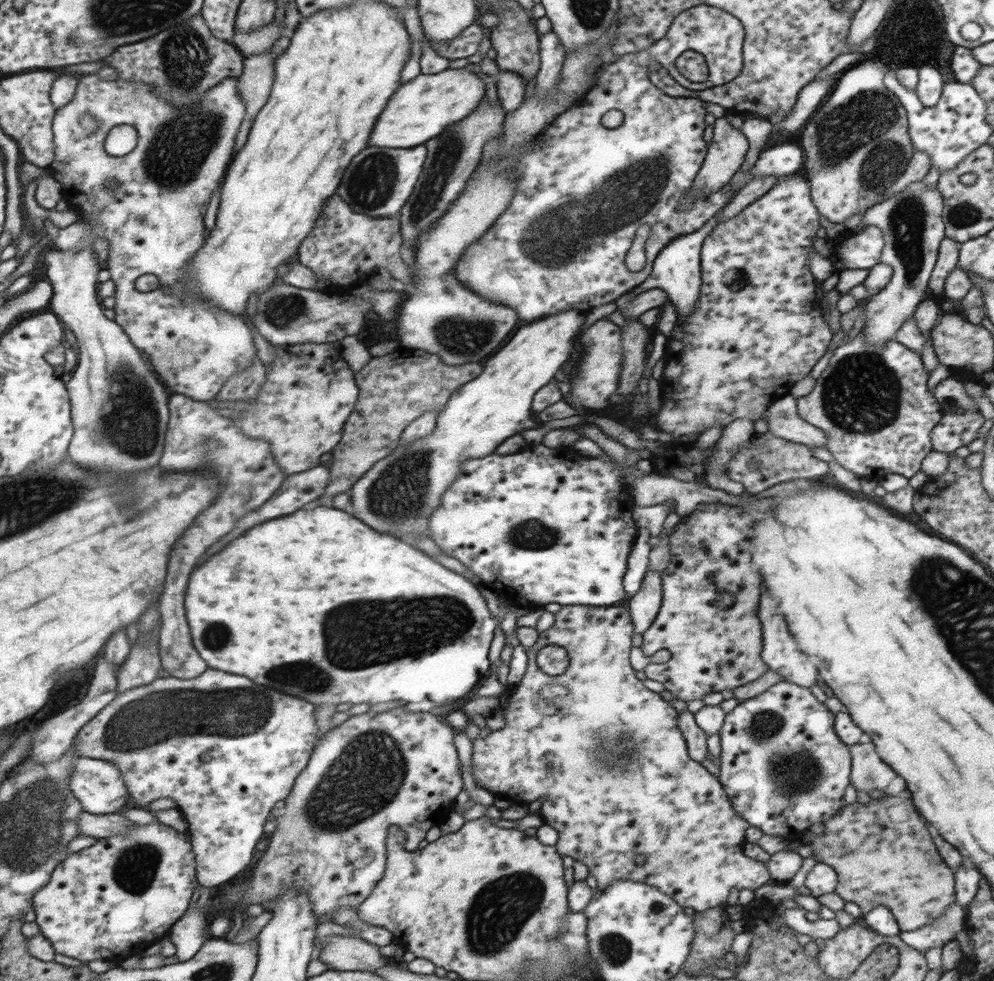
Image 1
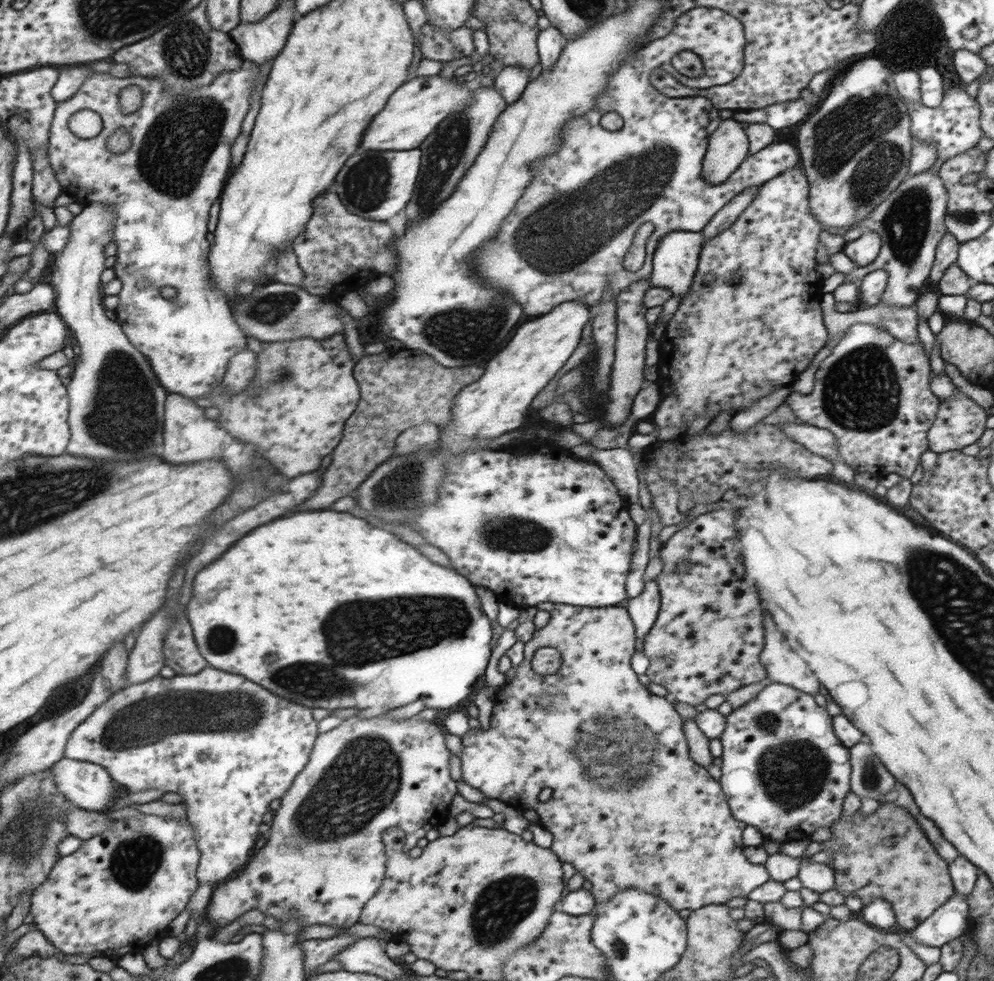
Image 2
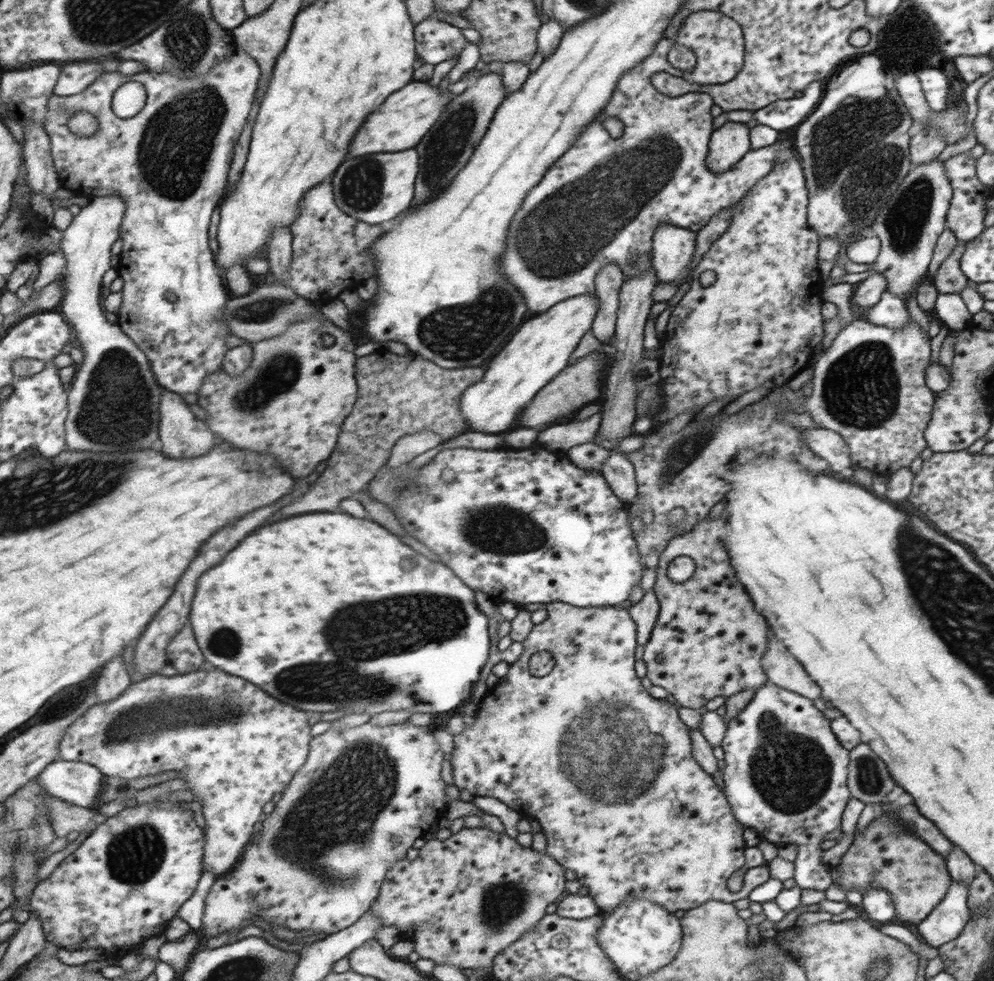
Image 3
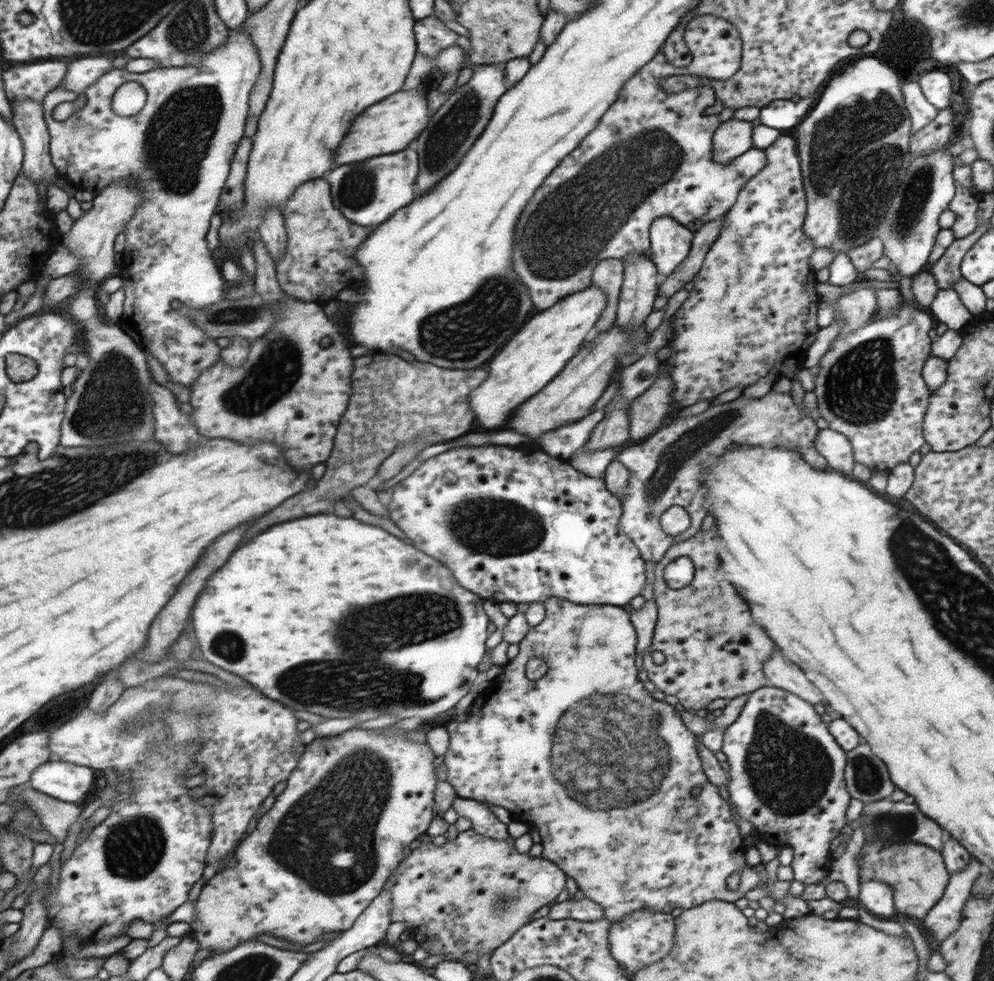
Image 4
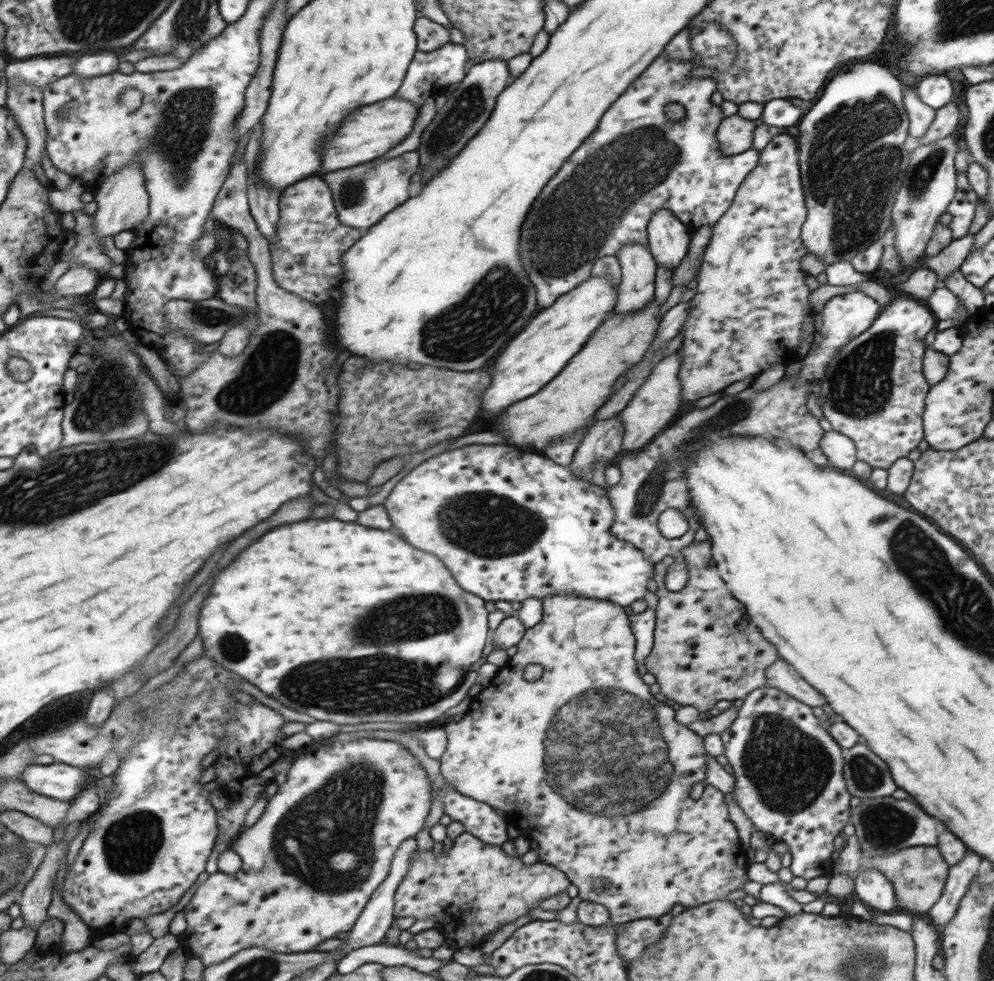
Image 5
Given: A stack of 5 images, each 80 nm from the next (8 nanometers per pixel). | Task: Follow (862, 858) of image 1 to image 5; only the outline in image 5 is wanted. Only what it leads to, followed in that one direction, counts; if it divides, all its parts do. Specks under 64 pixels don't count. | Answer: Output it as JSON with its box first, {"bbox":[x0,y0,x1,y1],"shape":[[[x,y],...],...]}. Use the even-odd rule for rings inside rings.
{"bbox":[863,846,952,914],"shape":[[[916,846],[904,848],[898,852],[890,852],[888,855],[873,856],[863,862],[863,870],[878,870],[887,877],[887,880],[894,885],[896,896],[900,896],[898,905],[910,914],[922,914],[928,912],[935,906],[946,890],[948,876],[951,874],[952,864],[947,864],[946,859],[937,846]]]}

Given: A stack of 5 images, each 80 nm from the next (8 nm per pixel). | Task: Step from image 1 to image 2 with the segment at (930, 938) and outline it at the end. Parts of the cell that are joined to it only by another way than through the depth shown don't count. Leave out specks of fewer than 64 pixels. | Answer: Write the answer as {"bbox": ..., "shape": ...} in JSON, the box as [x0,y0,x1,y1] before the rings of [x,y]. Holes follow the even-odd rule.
{"bbox":[908,893,970,948],"shape":[[[956,893],[912,932],[908,932],[908,936],[917,944],[941,948],[965,935],[970,928],[967,897]]]}

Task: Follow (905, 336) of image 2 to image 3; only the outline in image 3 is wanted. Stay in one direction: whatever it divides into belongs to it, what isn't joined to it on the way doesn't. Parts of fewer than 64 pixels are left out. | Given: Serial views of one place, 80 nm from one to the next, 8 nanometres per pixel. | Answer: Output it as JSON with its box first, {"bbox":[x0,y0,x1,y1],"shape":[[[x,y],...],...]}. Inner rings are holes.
{"bbox":[861,290,911,330],"shape":[[[886,290],[882,293],[881,299],[861,318],[871,321],[872,325],[883,325],[900,330],[906,328],[911,319],[906,306],[906,300]]]}

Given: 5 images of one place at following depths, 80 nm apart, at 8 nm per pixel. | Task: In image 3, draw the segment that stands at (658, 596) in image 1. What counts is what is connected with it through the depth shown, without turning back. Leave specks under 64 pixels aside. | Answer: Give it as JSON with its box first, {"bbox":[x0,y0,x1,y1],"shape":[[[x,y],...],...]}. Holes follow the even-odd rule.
{"bbox":[628,591,660,646],"shape":[[[648,591],[642,601],[628,606],[632,620],[639,625],[639,643],[644,646],[651,640],[651,633],[659,620],[660,601],[654,591]]]}

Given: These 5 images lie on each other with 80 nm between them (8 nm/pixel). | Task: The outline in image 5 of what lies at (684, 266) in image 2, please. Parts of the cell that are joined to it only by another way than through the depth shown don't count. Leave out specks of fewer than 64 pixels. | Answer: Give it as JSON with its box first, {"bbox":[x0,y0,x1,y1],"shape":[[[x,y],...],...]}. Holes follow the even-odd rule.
{"bbox":[647,208,690,268],"shape":[[[662,208],[648,224],[647,246],[663,267],[676,268],[689,252],[690,236],[679,217]]]}

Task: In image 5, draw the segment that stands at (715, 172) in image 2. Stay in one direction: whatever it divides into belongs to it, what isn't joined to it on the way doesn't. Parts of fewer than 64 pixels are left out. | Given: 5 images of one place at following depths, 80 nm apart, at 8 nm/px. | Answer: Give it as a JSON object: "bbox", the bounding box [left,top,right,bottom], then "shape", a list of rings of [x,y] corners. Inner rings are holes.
{"bbox":[718,114,754,156],"shape":[[[739,114],[728,116],[718,130],[719,147],[723,153],[729,156],[743,156],[752,149],[754,138],[754,122],[746,120]]]}

